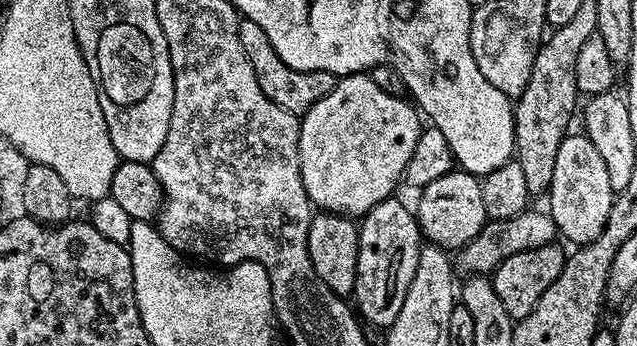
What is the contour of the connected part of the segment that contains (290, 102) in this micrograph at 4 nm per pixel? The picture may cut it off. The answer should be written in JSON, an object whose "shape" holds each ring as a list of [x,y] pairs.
{"shape":[[[243,18],[239,24],[239,39],[241,52],[245,52],[249,64],[253,64],[253,76],[257,76],[261,92],[265,92],[265,96],[269,96],[269,100],[273,100],[277,108],[285,108],[285,112],[302,116],[309,108],[313,108],[313,104],[317,104],[317,100],[325,100],[325,96],[333,92],[336,75],[320,70],[294,70],[289,64],[285,64],[285,60],[281,60],[281,56],[269,42],[269,36],[261,32],[261,24],[253,24],[253,20]]]}

